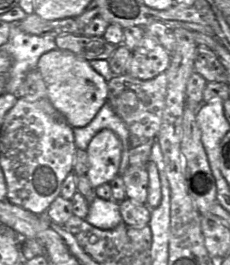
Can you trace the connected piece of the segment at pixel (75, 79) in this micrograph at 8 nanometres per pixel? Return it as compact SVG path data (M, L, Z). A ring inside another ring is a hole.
M56 48L44 53L38 60L37 69L46 83L50 102L65 117L72 128L88 125L108 100L107 81L91 67L89 61L70 51Z

